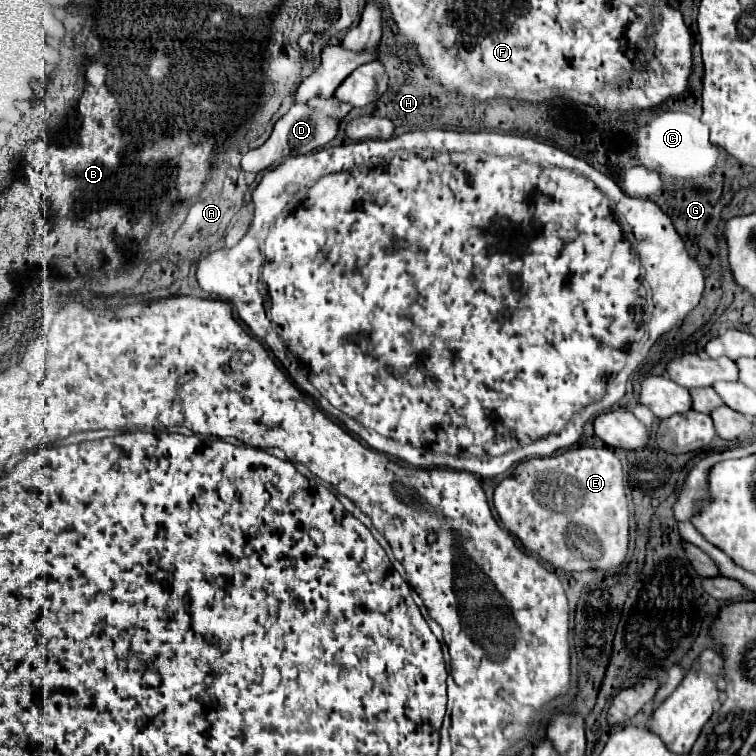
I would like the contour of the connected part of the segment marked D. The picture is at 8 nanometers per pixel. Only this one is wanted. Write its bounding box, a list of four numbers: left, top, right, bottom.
[242,104,338,172]

